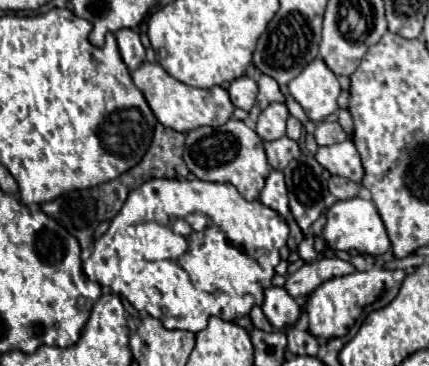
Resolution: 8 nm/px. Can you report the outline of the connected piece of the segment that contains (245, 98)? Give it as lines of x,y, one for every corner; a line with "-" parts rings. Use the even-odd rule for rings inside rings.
241,76
241,78
231,82
229,96
231,96
231,102
237,108
243,108
243,110
249,112
253,108
253,104
255,104
255,98
257,98
257,82
253,78

